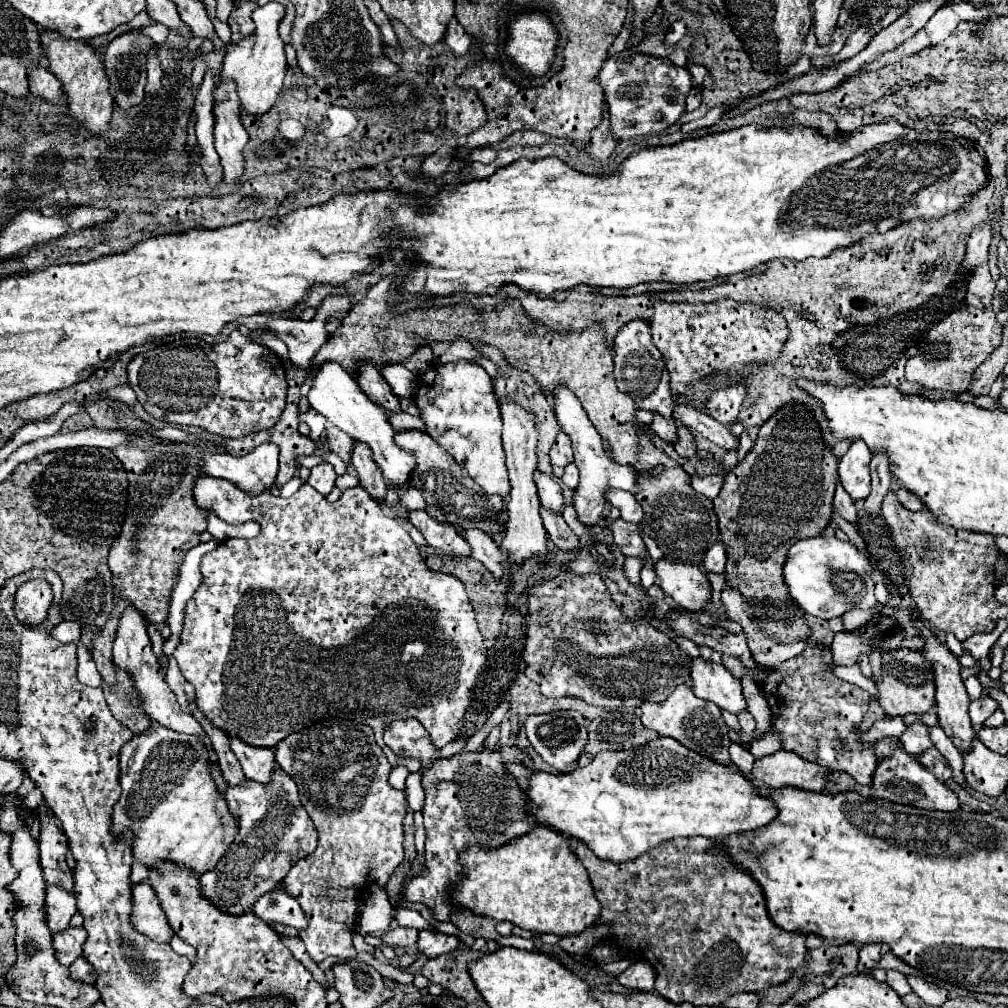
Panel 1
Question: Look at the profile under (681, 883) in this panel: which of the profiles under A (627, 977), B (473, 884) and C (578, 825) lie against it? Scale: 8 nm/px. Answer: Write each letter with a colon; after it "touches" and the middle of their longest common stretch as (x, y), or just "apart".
A: touches (654, 971)
B: touches (592, 885)
C: touches (649, 850)

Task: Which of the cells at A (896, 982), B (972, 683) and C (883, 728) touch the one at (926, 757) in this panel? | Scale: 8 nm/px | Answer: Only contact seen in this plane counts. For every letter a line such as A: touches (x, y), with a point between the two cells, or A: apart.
A: apart
B: apart
C: apart

